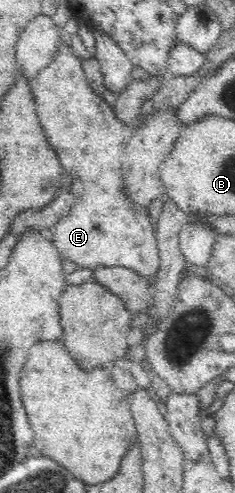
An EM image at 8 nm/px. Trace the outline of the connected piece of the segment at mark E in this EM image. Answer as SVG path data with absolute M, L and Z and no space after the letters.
M67 38L62 39L57 46L57 54L53 56L53 62L41 68L37 82L31 86L37 102L37 114L51 149L60 160L64 172L84 184L84 191L81 192L81 197L77 198L77 204L64 218L50 227L48 233L63 260L75 262L80 268L93 269L97 266L130 268L142 278L149 280L155 288L160 267L155 225L151 225L148 211L139 211L133 207L133 203L124 192L125 185L122 184L124 151L135 132L135 123L129 125L119 120L112 106L100 94L93 92L86 81L80 60L81 58L73 53Z

